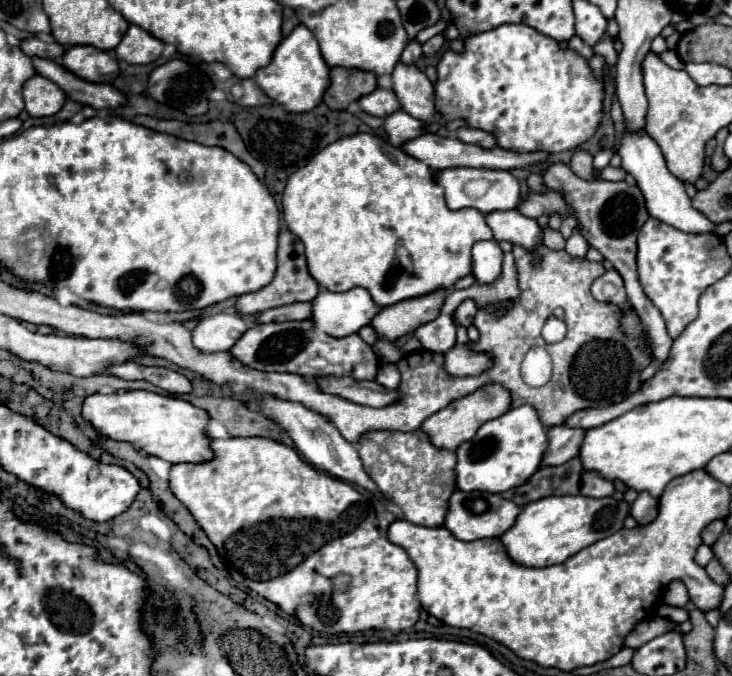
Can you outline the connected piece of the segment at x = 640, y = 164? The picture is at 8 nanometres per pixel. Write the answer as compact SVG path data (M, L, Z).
M625 130L623 142L619 148L619 156L623 160L621 166L637 180L637 186L641 188L641 192L645 196L647 210L653 218L657 218L677 230L683 230L683 232L693 232L693 234L713 232L715 224L709 222L703 214L697 214L697 210L693 210L691 198L687 196L683 182L669 172L669 168L665 164L665 156L653 138L649 138L645 132L631 134Z

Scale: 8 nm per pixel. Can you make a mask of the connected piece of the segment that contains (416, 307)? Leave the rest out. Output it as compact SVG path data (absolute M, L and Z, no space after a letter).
M439 288L425 296L409 298L409 300L401 300L397 304L385 306L373 318L371 326L377 330L381 338L399 340L401 336L415 332L417 326L435 320L441 312L445 298L447 298L447 290Z

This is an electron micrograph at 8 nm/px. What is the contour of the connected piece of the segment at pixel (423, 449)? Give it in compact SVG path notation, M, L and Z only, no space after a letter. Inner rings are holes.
M373 430L359 438L357 452L369 478L377 484L387 502L401 508L405 520L427 528L443 526L449 510L449 498L457 490L457 454L453 450L435 448L429 440L429 434L423 430Z

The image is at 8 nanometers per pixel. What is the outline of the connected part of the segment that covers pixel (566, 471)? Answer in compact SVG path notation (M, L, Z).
M573 458L561 466L543 466L537 470L537 474L533 474L533 478L529 478L529 482L513 490L507 490L501 496L523 506L545 496L579 494L581 470L583 466L579 458Z

